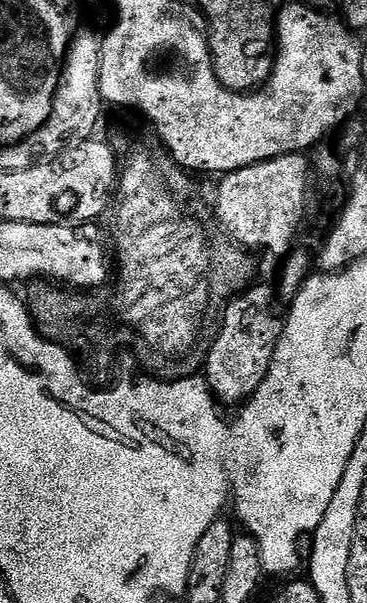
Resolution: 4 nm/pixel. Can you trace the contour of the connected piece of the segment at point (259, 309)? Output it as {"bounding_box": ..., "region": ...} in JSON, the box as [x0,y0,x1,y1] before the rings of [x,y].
{"bounding_box":[204,286,284,405],"region":[[[258,286],[247,287],[242,294],[235,295],[226,304],[220,316],[220,326],[206,352],[204,378],[210,392],[222,405],[241,404],[254,395],[256,389],[260,389],[264,377],[268,377],[274,350],[282,336],[284,319],[281,314],[278,316],[278,311],[274,308],[275,288],[273,291],[270,287]]]}

